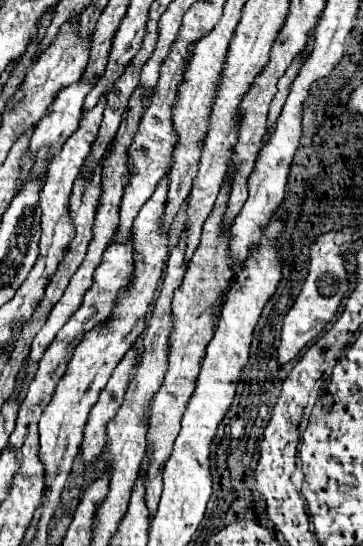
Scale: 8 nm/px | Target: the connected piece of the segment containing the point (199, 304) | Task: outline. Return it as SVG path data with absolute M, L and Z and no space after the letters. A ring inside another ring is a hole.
M222 186L218 200L214 204L214 210L210 212L208 220L202 226L202 236L200 244L188 264L186 276L182 280L182 286L176 290L174 300L172 300L172 332L168 338L168 370L164 374L164 382L160 390L152 396L152 402L148 406L146 414L146 454L144 454L144 464L148 464L142 470L144 478L144 490L146 490L146 508L150 514L150 520L154 520L156 508L158 508L158 498L162 490L162 468L172 452L174 438L180 432L180 420L186 410L186 404L194 392L196 376L200 372L200 362L204 358L204 350L208 342L212 340L214 326L220 314L220 294L226 290L230 278L232 278L232 264L228 260L228 234L220 234L218 230L222 228L222 216L226 210L226 194L228 186Z

